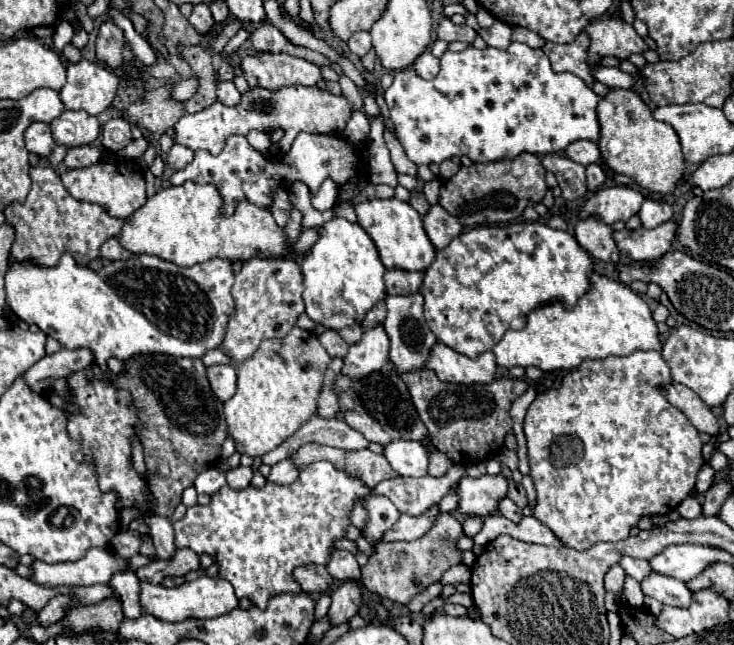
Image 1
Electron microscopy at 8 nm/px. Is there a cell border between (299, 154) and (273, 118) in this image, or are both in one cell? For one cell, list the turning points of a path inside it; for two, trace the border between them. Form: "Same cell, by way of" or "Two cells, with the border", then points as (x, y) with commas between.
Two cells, with the border (279, 153), (288, 152), (288, 149), (291, 149), (291, 144), (293, 144), (295, 138), (301, 132), (327, 134), (335, 133), (336, 135), (342, 134)

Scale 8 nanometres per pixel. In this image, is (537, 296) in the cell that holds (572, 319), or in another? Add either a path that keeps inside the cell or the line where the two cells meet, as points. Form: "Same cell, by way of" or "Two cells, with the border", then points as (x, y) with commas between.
Two cells, with the border (529, 314), (533, 310), (537, 310), (537, 308), (556, 303), (561, 303), (567, 310), (572, 310), (579, 300)

